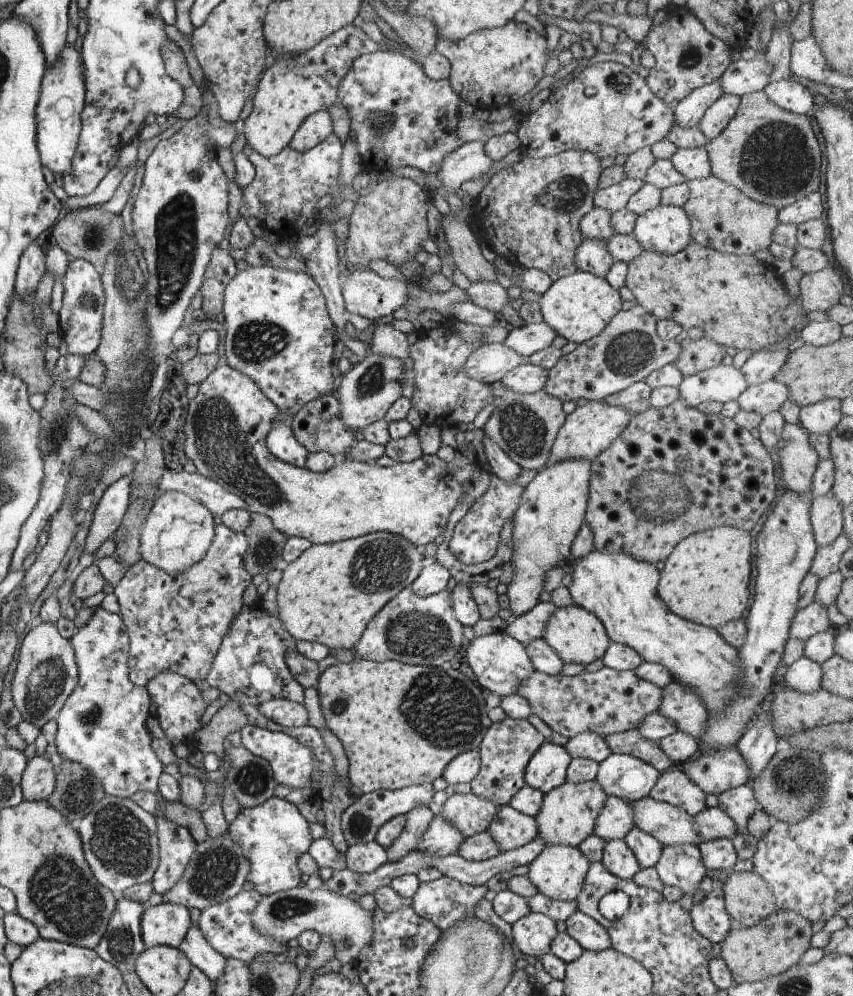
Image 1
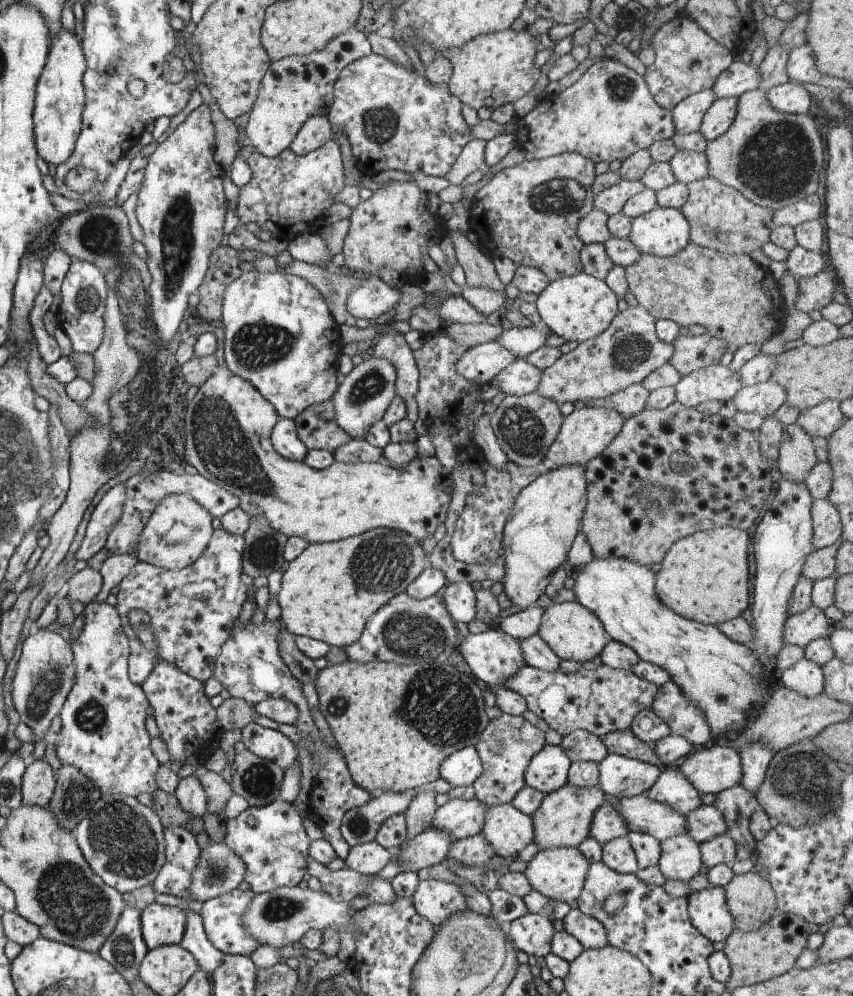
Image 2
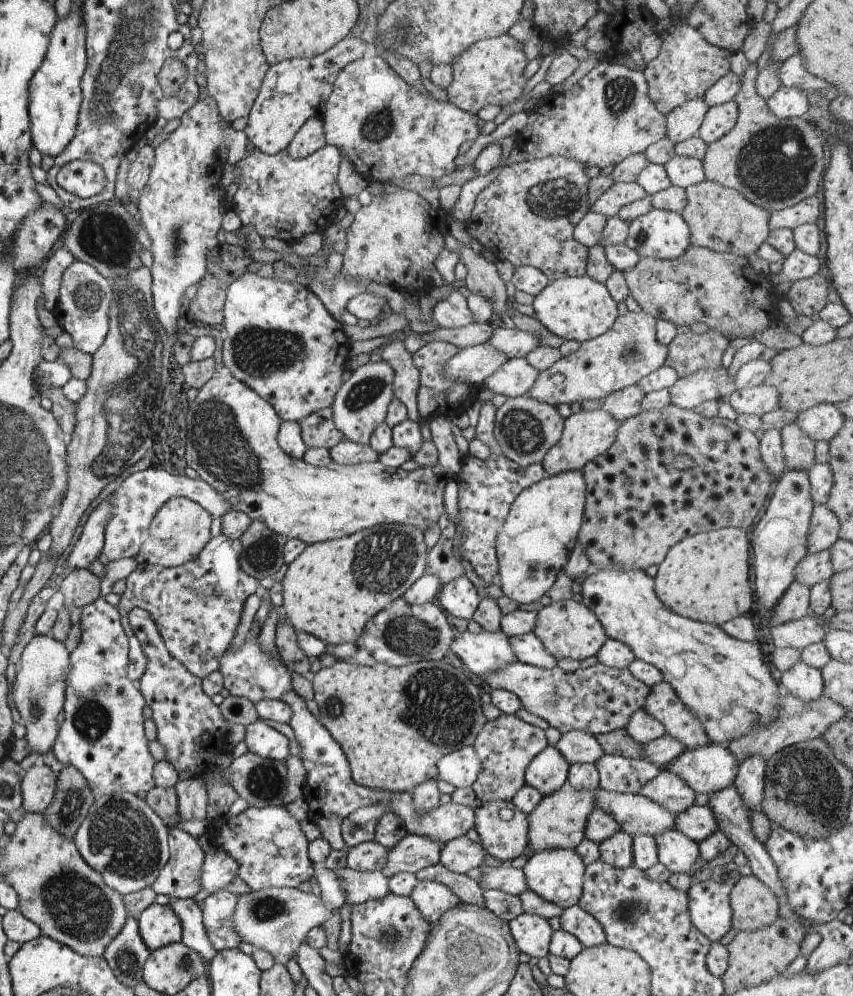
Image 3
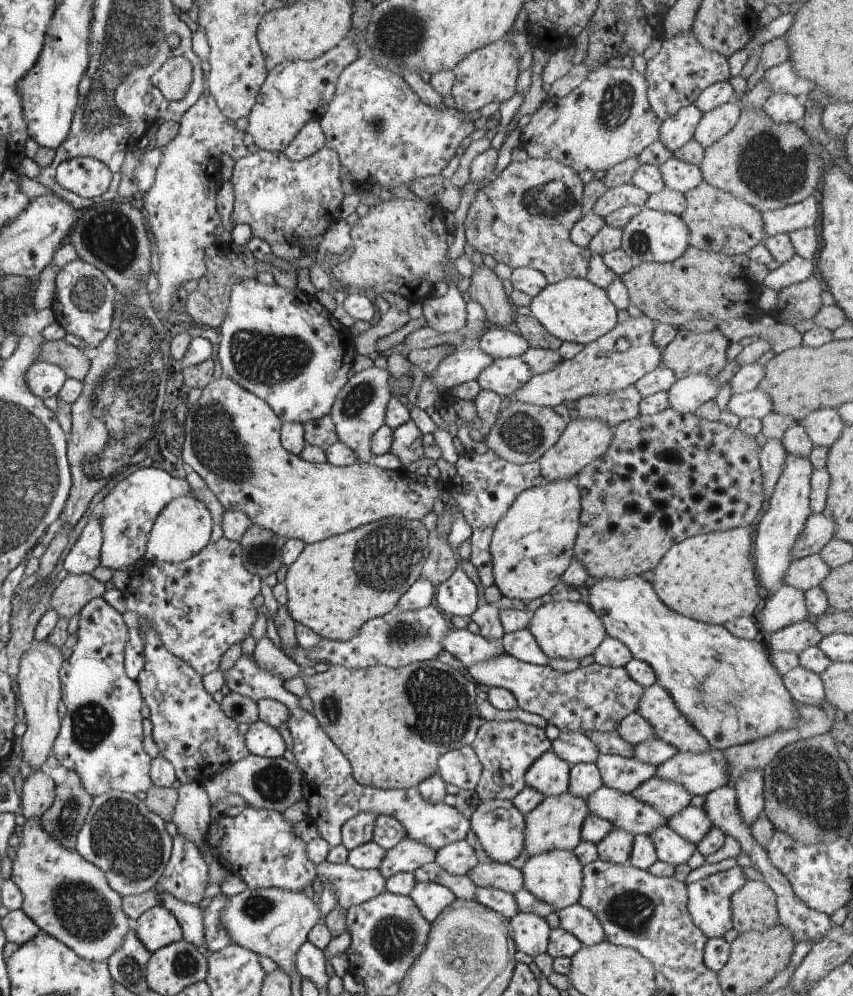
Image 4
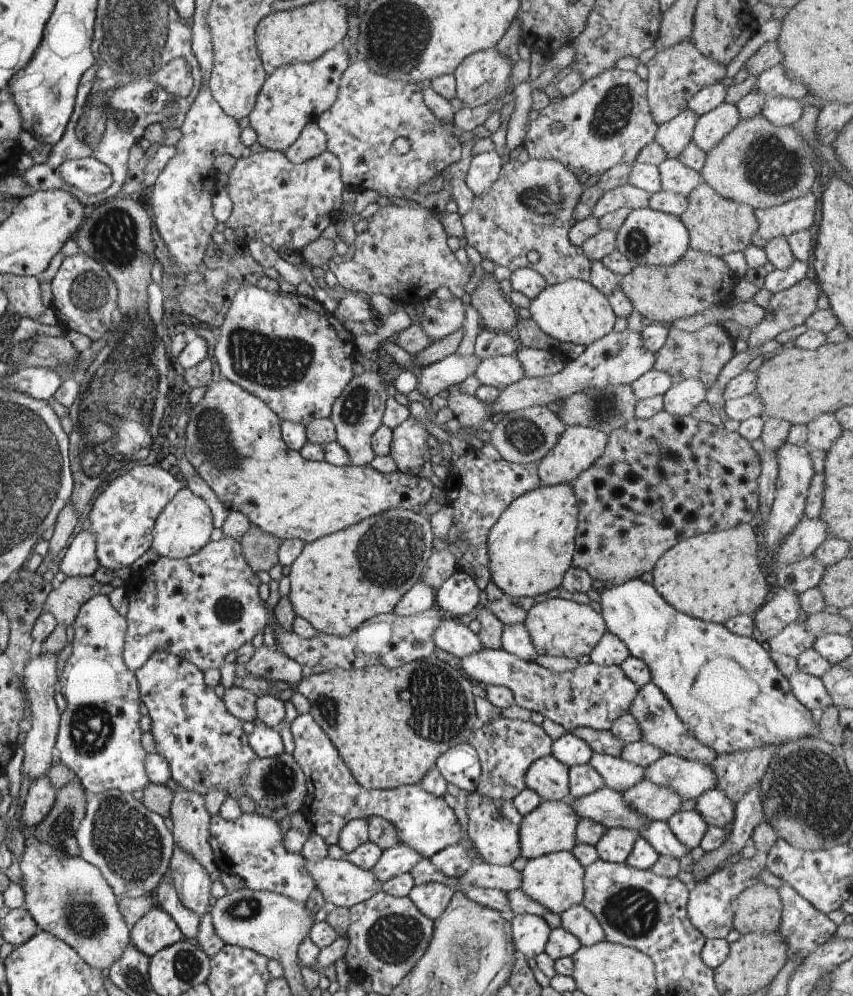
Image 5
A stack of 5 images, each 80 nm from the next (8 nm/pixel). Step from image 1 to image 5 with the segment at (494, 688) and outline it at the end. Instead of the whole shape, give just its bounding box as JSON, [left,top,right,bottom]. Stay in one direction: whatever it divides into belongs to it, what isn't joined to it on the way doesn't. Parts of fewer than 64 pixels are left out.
[434,615,484,660]

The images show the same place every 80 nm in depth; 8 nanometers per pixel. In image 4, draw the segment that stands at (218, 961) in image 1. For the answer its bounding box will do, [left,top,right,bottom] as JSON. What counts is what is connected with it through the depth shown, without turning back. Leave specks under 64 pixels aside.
[159,893,206,951]

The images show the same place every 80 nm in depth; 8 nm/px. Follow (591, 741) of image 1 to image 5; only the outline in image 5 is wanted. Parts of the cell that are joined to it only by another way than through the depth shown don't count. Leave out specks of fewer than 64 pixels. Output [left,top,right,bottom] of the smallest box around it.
[551,732,593,768]

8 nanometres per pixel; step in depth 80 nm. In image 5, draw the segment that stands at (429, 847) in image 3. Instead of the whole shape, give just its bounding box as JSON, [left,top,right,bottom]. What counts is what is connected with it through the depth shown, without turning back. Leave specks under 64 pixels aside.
[372,843,424,883]

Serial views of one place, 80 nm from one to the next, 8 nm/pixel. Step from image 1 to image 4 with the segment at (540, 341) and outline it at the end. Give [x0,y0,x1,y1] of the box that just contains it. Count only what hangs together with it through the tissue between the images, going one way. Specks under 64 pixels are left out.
[478,327,529,359]

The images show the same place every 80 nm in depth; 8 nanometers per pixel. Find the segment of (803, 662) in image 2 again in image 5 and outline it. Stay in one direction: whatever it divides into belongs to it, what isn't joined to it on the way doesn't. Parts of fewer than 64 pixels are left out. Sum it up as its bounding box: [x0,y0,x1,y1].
[788,671,833,714]

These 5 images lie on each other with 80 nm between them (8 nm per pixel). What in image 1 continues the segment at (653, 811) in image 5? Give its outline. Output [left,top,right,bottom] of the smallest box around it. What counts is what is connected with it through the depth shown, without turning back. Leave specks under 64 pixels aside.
[649,766,706,817]

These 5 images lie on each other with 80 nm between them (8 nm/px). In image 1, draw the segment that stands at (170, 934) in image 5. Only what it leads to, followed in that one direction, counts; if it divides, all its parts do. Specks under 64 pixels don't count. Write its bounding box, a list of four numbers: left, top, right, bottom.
[141,903,192,948]

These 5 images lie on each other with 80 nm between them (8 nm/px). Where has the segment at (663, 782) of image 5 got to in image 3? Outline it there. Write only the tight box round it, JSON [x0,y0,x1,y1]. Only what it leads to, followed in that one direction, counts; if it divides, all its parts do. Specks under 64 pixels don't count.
[664,742,740,795]

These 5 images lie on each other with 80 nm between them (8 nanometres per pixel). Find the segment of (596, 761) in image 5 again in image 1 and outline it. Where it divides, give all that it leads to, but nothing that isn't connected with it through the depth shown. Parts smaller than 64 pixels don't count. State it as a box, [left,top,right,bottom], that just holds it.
[595,753,660,801]

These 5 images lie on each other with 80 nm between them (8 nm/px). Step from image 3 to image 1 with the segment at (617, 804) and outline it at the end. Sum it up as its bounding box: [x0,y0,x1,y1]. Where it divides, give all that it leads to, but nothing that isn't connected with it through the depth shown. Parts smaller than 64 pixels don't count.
[632,796,701,846]

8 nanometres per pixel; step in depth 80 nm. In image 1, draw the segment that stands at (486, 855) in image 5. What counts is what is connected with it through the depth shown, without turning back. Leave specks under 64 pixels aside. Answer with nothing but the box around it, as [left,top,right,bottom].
[487,805,539,852]

